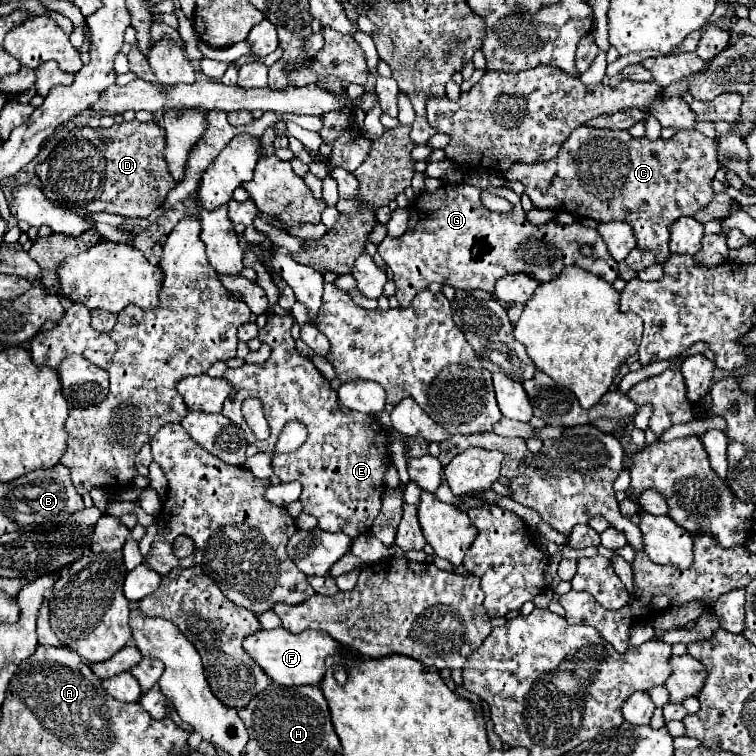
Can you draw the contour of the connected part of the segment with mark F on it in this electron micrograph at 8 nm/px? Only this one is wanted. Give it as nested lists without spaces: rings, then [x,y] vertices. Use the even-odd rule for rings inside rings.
[[[278,627],[278,629],[272,629],[272,631],[260,631],[260,633],[254,633],[254,635],[246,637],[244,639],[244,651],[248,655],[252,655],[252,659],[258,661],[258,665],[268,673],[268,677],[274,683],[288,685],[288,687],[290,685],[320,685],[320,681],[324,677],[324,671],[326,671],[324,659],[328,655],[346,657],[346,667],[344,665],[334,667],[338,683],[342,685],[348,679],[348,665],[360,655],[360,653],[352,651],[350,647],[340,645],[336,639],[332,639],[324,631],[302,631],[302,633],[294,635],[284,627]]]

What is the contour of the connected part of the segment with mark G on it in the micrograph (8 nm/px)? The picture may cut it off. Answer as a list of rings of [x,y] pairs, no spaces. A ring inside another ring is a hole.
[[[468,183],[442,185],[434,193],[420,193],[408,207],[410,219],[406,233],[400,239],[386,237],[380,243],[378,253],[394,273],[396,299],[402,309],[408,307],[414,295],[430,283],[492,293],[500,277],[524,273],[538,283],[546,283],[560,275],[562,265],[592,271],[608,283],[614,283],[618,277],[616,261],[608,255],[608,249],[596,229],[584,227],[582,223],[562,225],[556,221],[534,225],[526,219],[520,197],[508,187],[488,187],[488,193],[512,203],[512,211],[494,213],[482,205],[480,193],[482,189]],[[582,245],[594,245],[594,253],[590,257],[582,255]]]

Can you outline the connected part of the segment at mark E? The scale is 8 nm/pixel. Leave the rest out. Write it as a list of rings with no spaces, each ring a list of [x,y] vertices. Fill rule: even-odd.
[[[272,315],[272,319],[268,319],[266,327],[262,327],[258,331],[258,339],[262,339],[264,343],[270,345],[272,353],[266,359],[266,363],[262,365],[242,365],[242,369],[226,369],[224,379],[232,385],[232,391],[228,395],[228,399],[224,401],[224,409],[222,415],[228,417],[230,421],[234,421],[236,425],[240,425],[246,431],[246,439],[252,445],[252,431],[246,425],[244,413],[242,413],[242,403],[248,397],[258,397],[262,401],[262,409],[264,409],[264,417],[270,425],[270,437],[266,441],[254,441],[254,445],[262,451],[262,453],[270,453],[272,455],[273,470],[280,481],[298,481],[302,485],[302,507],[304,513],[310,513],[318,519],[318,527],[322,531],[330,531],[330,533],[344,533],[352,539],[356,539],[362,533],[368,533],[372,527],[372,521],[376,519],[376,515],[380,513],[380,499],[382,499],[382,477],[388,465],[388,433],[378,425],[376,417],[368,417],[364,413],[356,413],[352,411],[350,415],[340,413],[340,409],[336,407],[336,393],[330,389],[330,383],[316,371],[316,367],[312,365],[310,359],[302,357],[296,349],[292,349],[292,337],[290,337],[290,329],[294,325],[294,317],[292,315]],[[298,419],[300,423],[304,423],[308,427],[308,441],[304,441],[296,451],[292,453],[282,453],[276,456],[276,441],[280,431],[284,429],[284,425],[288,421]]]

